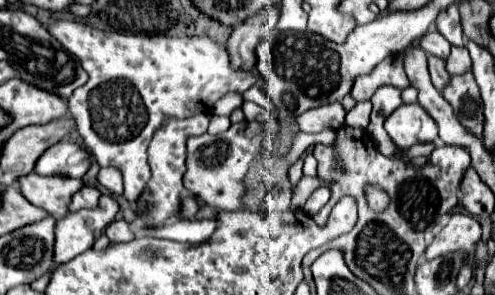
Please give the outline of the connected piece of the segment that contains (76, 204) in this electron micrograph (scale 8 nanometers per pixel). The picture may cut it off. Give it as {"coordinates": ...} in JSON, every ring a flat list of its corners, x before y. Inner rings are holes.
{"coordinates":[[81,187,81,189,73,195,71,205,69,205,69,211,93,209,93,207,97,207,99,197,101,197,101,191,99,191,99,189,95,189,95,187]]}

